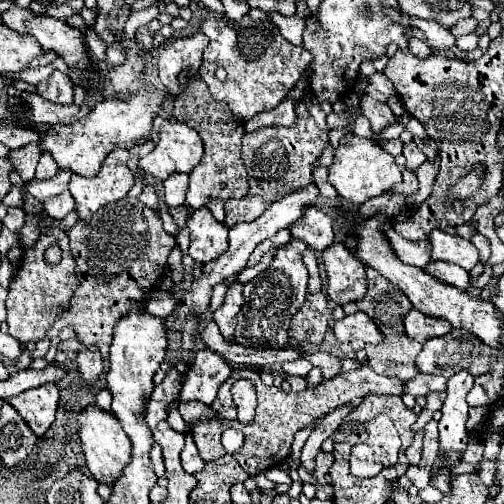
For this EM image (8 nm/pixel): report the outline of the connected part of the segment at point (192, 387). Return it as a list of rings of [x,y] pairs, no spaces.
[[[210,349],[196,351],[194,363],[182,385],[180,399],[182,401],[202,401],[210,405],[216,399],[218,387],[230,377],[232,371],[234,371],[234,363],[226,361],[222,355]]]

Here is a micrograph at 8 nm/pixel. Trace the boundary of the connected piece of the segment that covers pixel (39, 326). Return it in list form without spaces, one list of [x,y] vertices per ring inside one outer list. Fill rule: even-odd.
[[[56,221],[52,235],[42,235],[36,241],[36,249],[24,249],[22,263],[20,263],[20,267],[18,267],[12,283],[10,283],[10,293],[8,293],[8,299],[6,299],[8,333],[22,343],[40,341],[46,335],[48,325],[54,321],[54,315],[58,315],[58,311],[66,309],[70,295],[78,287],[76,275],[74,275],[74,257],[72,257],[70,247],[68,247],[68,235],[64,231],[60,231],[58,225],[60,223]],[[54,243],[60,245],[62,259],[52,265],[52,263],[46,261],[44,253]]]

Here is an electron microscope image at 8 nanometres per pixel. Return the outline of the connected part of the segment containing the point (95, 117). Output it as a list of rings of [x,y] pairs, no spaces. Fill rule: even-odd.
[[[140,91],[130,99],[104,99],[94,111],[70,125],[54,125],[46,131],[46,137],[40,141],[40,151],[52,155],[58,169],[68,169],[74,175],[94,177],[112,149],[132,149],[144,141],[144,137],[152,131],[152,121],[158,115],[160,105],[170,95],[158,95],[156,91]]]

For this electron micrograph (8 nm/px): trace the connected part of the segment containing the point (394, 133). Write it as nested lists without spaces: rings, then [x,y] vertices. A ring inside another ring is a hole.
[[[396,123],[388,128],[386,128],[382,133],[377,133],[380,137],[374,136],[373,137],[377,140],[382,140],[382,141],[389,141],[395,138],[399,138],[401,133],[403,132],[403,127],[400,123]]]

